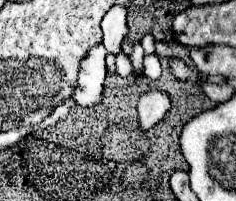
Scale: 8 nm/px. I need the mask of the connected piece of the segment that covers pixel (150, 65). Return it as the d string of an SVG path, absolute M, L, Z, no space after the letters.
M151 54L151 56L145 56L145 70L143 74L151 80L157 80L161 76L161 62L157 58L157 54Z

